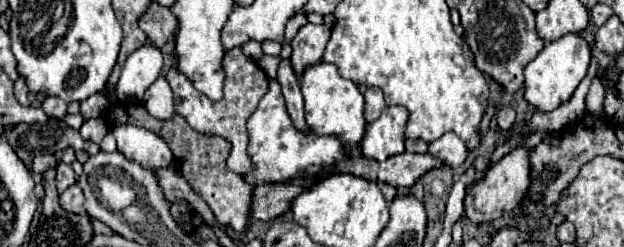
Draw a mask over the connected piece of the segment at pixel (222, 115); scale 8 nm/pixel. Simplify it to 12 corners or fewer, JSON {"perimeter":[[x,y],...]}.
{"perimeter":[[241,47],[223,57],[223,99],[211,101],[173,65],[175,111],[231,143],[229,169],[249,171],[247,119],[269,89]]}

